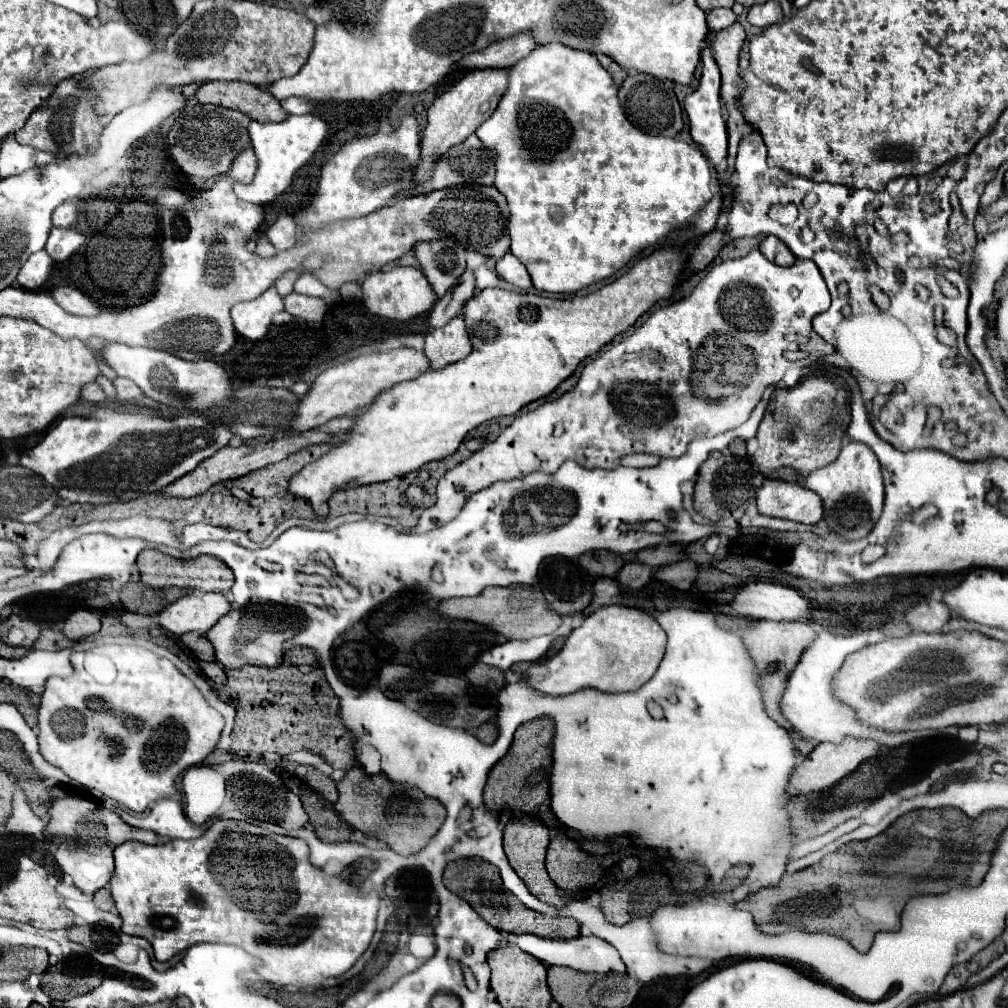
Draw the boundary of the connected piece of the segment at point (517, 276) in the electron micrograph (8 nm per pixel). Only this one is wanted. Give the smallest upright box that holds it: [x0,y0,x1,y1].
[496,252,532,288]

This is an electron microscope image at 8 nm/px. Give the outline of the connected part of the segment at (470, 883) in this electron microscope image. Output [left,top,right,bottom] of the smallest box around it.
[444,858,580,938]

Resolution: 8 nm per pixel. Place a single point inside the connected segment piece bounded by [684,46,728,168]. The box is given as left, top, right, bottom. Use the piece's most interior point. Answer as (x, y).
(708, 129)

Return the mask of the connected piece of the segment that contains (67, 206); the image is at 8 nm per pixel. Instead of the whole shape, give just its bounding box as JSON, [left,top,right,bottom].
[52,202,78,228]

